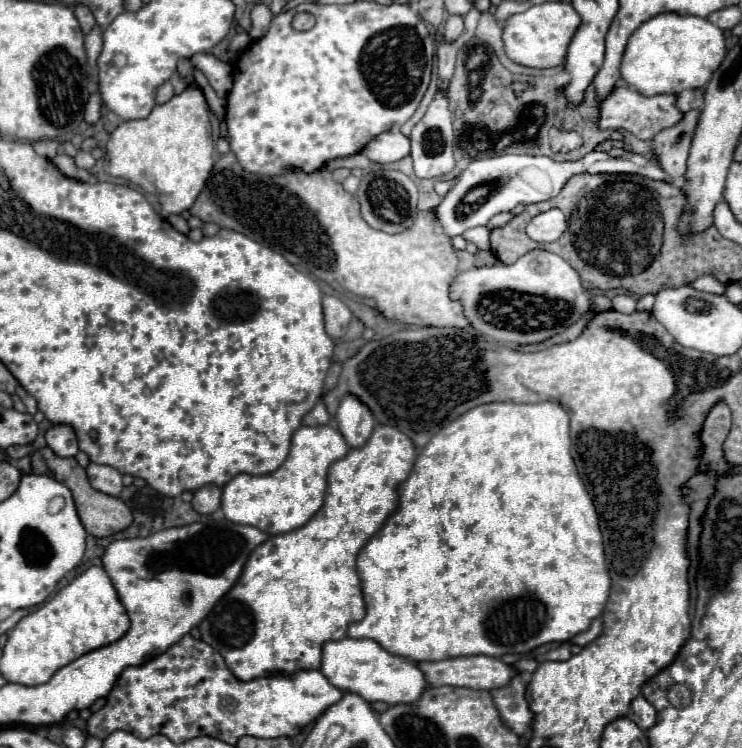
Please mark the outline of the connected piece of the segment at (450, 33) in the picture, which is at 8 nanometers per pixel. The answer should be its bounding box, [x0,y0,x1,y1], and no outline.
[442,16,464,42]

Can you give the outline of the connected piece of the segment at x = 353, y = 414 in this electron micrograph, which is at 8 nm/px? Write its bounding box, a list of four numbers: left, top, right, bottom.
[336,396,376,448]

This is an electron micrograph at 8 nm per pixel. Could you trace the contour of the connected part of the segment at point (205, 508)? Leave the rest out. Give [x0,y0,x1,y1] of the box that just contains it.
[192,486,222,514]

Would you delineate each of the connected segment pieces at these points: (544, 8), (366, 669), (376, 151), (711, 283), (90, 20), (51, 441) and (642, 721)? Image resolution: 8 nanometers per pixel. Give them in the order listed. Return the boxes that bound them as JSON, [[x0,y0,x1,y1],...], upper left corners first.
[[504,2,580,68],[320,638,430,704],[362,132,410,164],[690,276,726,292],[74,4,96,34],[46,424,78,456],[628,696,656,730]]

